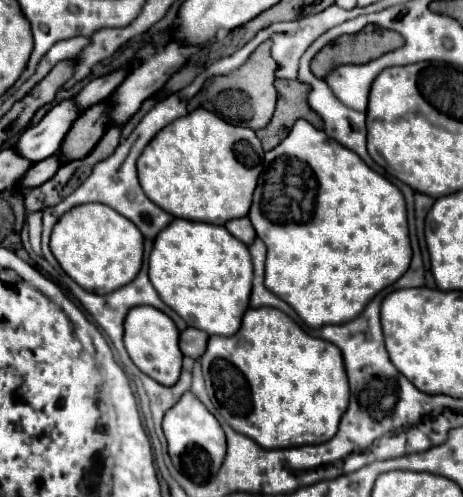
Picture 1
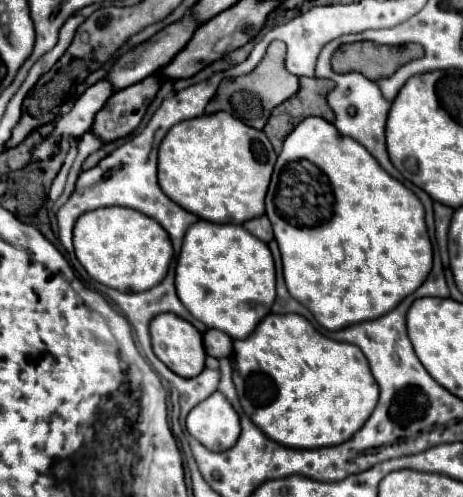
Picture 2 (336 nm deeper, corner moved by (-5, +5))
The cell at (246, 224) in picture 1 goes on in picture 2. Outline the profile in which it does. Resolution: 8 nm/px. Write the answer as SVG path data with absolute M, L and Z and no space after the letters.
M261 215L261 217L255 217L255 219L249 219L243 223L243 227L253 233L255 237L259 237L261 241L269 243L273 239L273 229L271 229L271 223L267 219L267 215Z

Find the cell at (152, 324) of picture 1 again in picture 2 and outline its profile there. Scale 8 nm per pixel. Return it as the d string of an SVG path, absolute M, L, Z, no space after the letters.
M161 313L153 319L151 343L155 355L181 377L197 377L205 367L201 333L177 315Z

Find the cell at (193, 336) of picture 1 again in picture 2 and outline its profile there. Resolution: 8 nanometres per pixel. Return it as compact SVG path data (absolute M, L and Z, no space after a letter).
M207 329L207 333L203 335L203 345L207 355L211 357L229 357L233 353L233 339L225 333L221 333L219 329Z

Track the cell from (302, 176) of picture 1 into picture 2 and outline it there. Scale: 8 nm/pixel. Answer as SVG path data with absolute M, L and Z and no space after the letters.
M321 117L303 119L287 135L267 193L267 217L279 243L289 293L329 331L345 329L393 311L401 299L421 287L433 267L425 209L417 195L383 171L365 147L351 137L341 137L341 133Z

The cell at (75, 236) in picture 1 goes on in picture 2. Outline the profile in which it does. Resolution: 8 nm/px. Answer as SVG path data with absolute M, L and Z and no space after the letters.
M105 207L81 215L73 229L73 245L79 263L93 279L125 293L145 291L161 283L173 259L169 233L155 219L125 207Z

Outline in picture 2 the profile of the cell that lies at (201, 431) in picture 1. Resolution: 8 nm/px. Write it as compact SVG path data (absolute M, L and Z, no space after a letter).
M215 391L189 413L187 431L211 451L225 451L241 433L239 415L223 393Z

